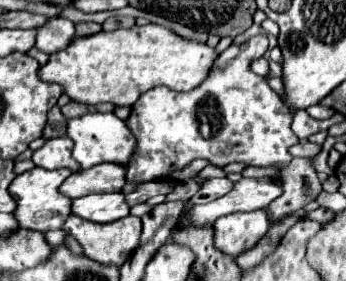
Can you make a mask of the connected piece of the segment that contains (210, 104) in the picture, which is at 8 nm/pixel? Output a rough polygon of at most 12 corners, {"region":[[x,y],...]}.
{"region":[[233,43],[197,91],[157,87],[127,117],[127,181],[193,159],[293,159],[293,113]]}

